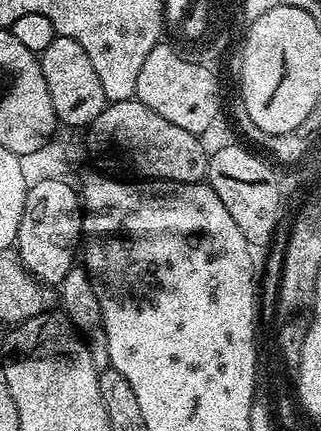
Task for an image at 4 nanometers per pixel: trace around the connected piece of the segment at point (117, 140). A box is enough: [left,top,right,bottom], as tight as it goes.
[89,100,209,184]

